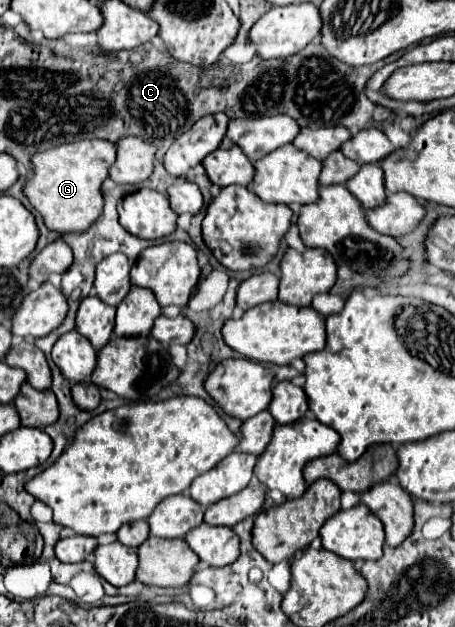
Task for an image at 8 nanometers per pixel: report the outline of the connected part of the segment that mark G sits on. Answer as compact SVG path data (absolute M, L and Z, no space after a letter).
M82 139L78 143L64 143L32 155L34 175L22 187L30 205L42 215L48 229L58 233L86 231L94 219L102 215L100 185L108 177L110 165L116 161L114 143L102 139Z

